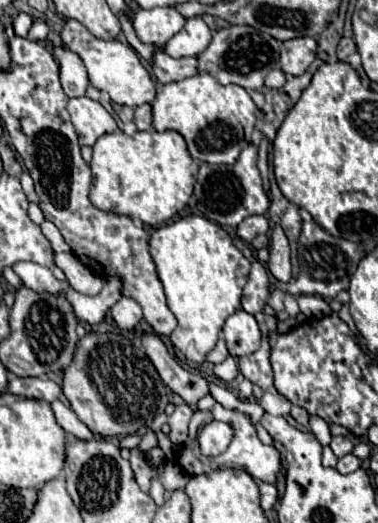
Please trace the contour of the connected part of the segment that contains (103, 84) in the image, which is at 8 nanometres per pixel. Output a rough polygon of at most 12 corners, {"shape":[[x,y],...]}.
{"shape":[[68,19],[62,43],[118,105],[156,97],[138,53]]}

